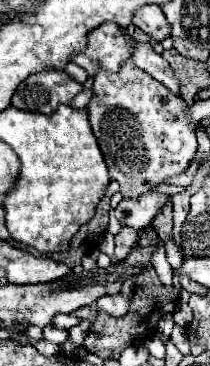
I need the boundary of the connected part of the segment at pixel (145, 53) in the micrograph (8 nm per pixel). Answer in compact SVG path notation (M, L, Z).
M134 43L136 49L132 53L132 61L136 63L138 69L144 69L150 77L166 85L172 93L180 95L180 81L174 77L170 65L162 55L158 55L150 43Z

